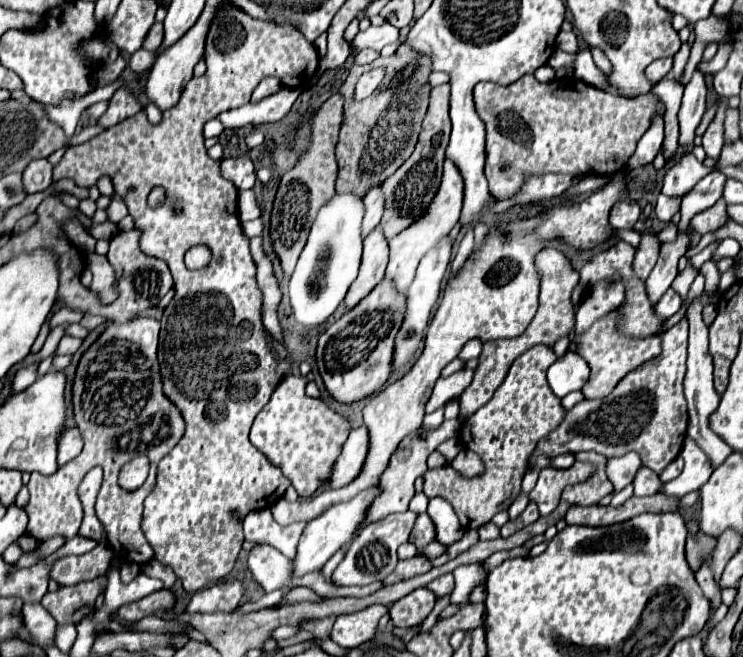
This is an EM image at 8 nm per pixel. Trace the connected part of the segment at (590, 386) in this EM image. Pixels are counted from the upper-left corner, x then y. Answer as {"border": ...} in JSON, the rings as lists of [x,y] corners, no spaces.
{"border":[[[612,312],[606,318],[600,318],[598,322],[594,322],[582,336],[576,338],[576,342],[580,344],[578,354],[590,364],[590,370],[592,370],[592,376],[588,378],[586,386],[582,388],[582,392],[588,400],[608,396],[614,390],[614,386],[620,382],[620,378],[624,378],[630,370],[642,366],[646,360],[660,354],[660,338],[658,336],[638,340],[638,338],[628,338],[628,336],[618,334]]]}

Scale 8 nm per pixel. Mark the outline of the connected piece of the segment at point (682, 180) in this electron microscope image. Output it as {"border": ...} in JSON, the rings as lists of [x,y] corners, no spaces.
{"border":[[[682,154],[676,160],[676,164],[666,170],[662,192],[668,196],[684,196],[708,172],[712,172],[712,168],[706,168],[704,164],[700,164],[694,154]]]}

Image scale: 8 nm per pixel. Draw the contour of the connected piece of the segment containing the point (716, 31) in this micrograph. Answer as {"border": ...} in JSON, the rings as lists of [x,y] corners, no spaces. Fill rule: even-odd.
{"border":[[[710,16],[710,18],[704,18],[700,22],[694,24],[694,44],[692,44],[692,56],[688,60],[688,64],[684,70],[684,76],[680,78],[682,84],[686,84],[690,81],[692,73],[698,65],[698,60],[702,60],[702,52],[706,48],[706,44],[710,42],[720,42],[724,36],[726,36],[726,22],[718,16]]]}

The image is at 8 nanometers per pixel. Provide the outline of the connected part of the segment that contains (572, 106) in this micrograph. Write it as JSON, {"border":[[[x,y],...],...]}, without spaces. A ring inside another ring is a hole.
{"border":[[[532,74],[516,80],[510,86],[498,86],[494,82],[480,82],[474,88],[474,104],[478,116],[486,124],[486,178],[494,198],[508,200],[520,192],[530,176],[544,174],[570,174],[570,176],[614,176],[624,172],[630,156],[636,150],[636,142],[648,130],[652,116],[656,114],[660,100],[654,94],[638,98],[622,98],[594,88],[576,78],[558,78],[548,84],[538,82]]]}

